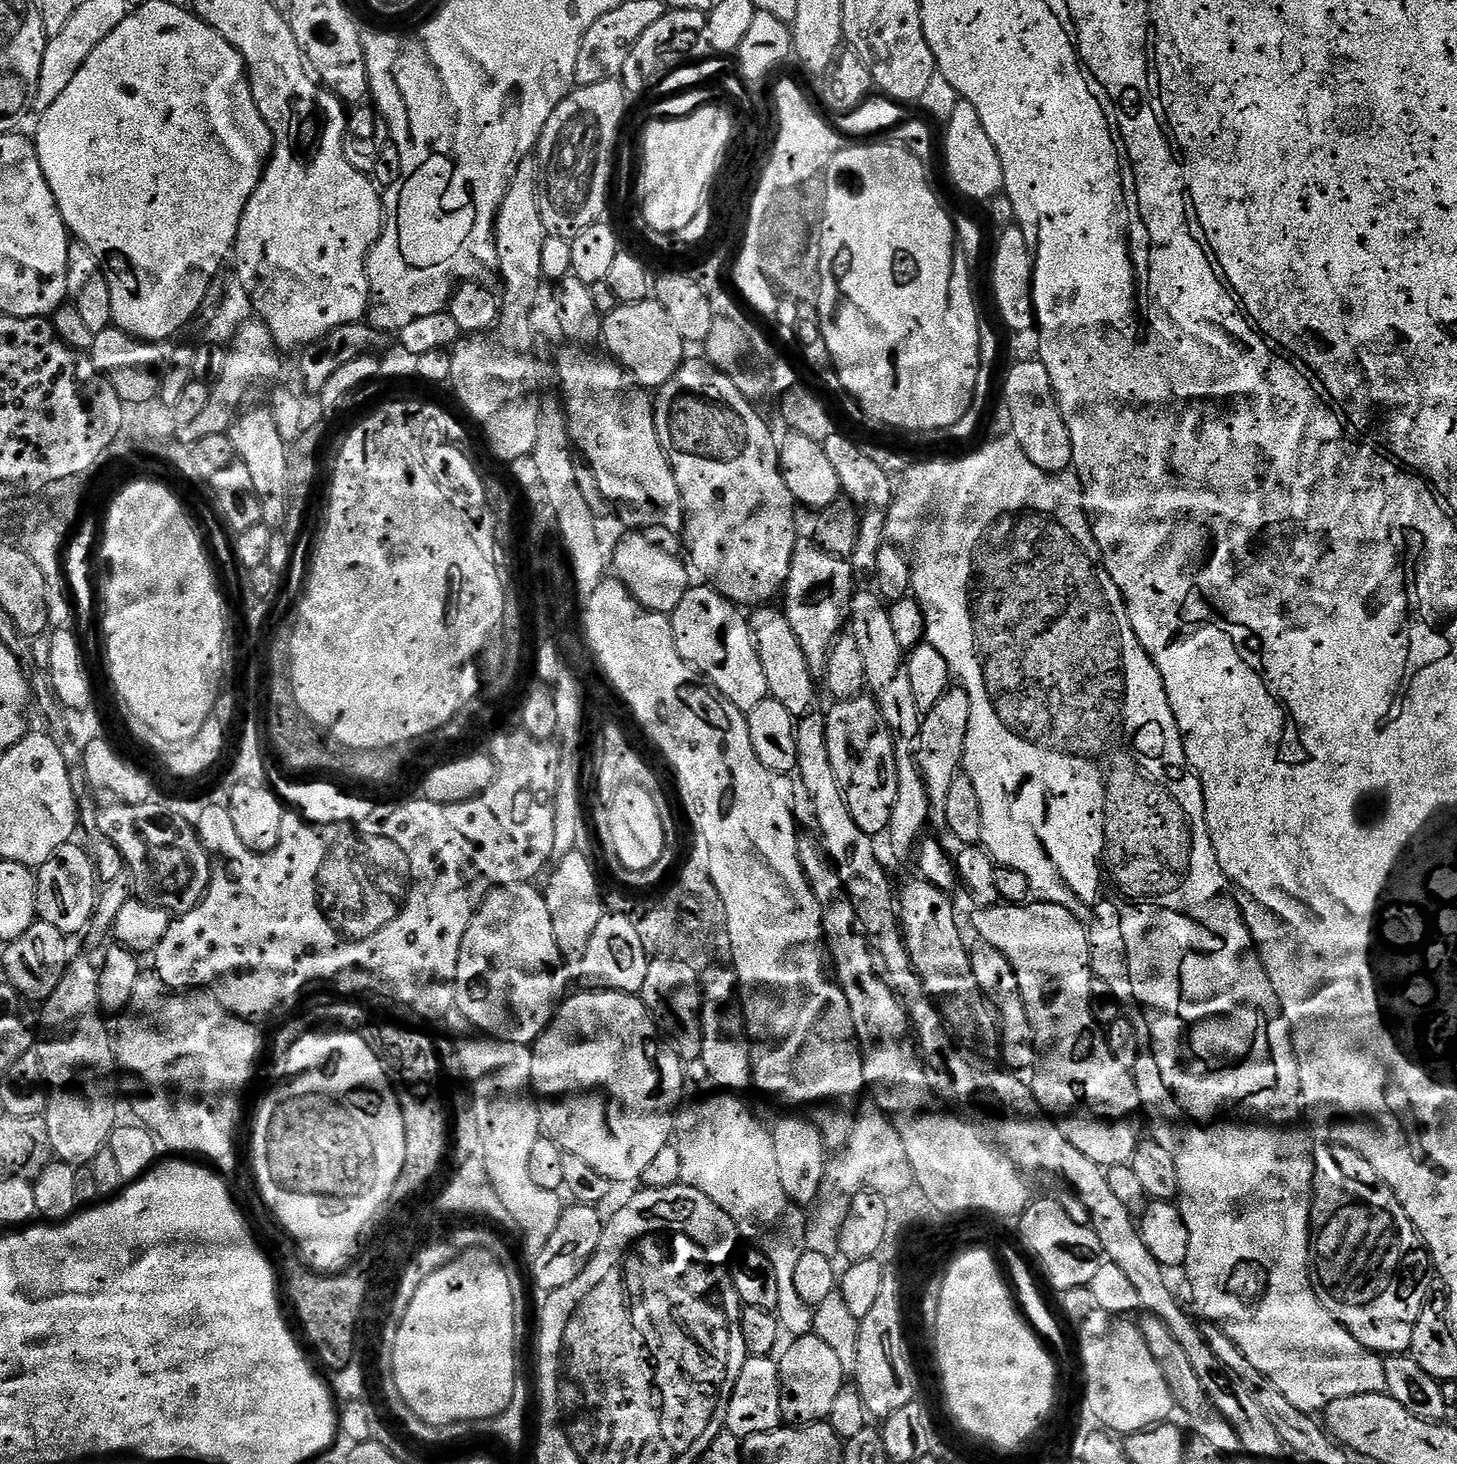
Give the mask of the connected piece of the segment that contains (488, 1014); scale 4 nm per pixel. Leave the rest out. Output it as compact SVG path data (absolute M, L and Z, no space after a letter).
M531 883L515 884L514 886L506 886L505 888L493 888L482 902L482 906L474 914L474 918L470 922L470 926L466 930L466 938L462 938L462 946L458 954L458 978L456 979L456 1006L455 1011L462 1013L468 1019L469 1025L473 1029L481 1028L481 1033L487 1034L489 1037L497 1040L505 1040L506 1042L514 1042L515 1044L535 1045L540 1039L540 1035L548 1029L552 1022L553 1016L556 1014L558 1005L565 999L568 988L568 972L569 965L565 964L562 958L562 950L558 950L558 938L554 938L554 925L550 922L550 910L546 910L546 902L544 901L543 891L539 887L533 886Z

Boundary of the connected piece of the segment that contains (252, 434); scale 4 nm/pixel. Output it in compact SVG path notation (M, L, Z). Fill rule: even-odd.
M271 407L241 411L228 427L226 434L237 457L246 466L246 470L250 470L250 478L254 481L254 490L260 503L261 521L273 530L279 529L289 510L286 480L289 445L285 444L282 434L278 434L278 422L274 422Z

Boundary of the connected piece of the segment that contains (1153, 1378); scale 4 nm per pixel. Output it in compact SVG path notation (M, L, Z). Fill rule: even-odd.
M1097 1310L1090 1314L1090 1318L1085 1319L1085 1326L1079 1334L1085 1356L1088 1358L1091 1383L1086 1389L1091 1393L1091 1405L1102 1417L1103 1427L1113 1434L1131 1434L1153 1428L1155 1424L1165 1423L1171 1417L1168 1415L1174 1412L1170 1386L1166 1384L1166 1378L1162 1376L1162 1370L1154 1354L1150 1354L1150 1346L1146 1346L1139 1327L1130 1321L1131 1319L1117 1318L1109 1312Z

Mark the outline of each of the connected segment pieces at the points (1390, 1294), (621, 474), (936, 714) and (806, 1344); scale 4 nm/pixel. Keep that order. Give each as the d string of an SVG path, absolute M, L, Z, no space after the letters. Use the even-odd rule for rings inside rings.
M1325 1142L1315 1149L1314 1155L1310 1229L1310 1256L1314 1261L1312 1287L1320 1296L1322 1306L1334 1314L1343 1328L1350 1329L1364 1348L1377 1354L1407 1353L1412 1347L1414 1326L1418 1326L1418 1314L1422 1314L1434 1291L1432 1253L1425 1248L1396 1192L1362 1154L1341 1144Z
M564 346L556 356L556 376L560 379L559 395L562 397L564 413L568 416L568 437L575 451L582 455L583 463L594 470L598 478L598 490L613 509L620 511L620 520L632 530L665 528L668 532L679 533L684 527L684 507L674 470L656 429L656 409L649 389L636 383L631 372L624 371L611 359L592 360L591 351L580 346Z
M952 686L946 694L942 694L942 698L938 698L938 702L930 709L929 712L923 713L920 721L920 739L916 749L916 761L920 767L920 773L924 779L924 785L928 791L928 801L933 804L932 814L930 817L933 825L943 825L944 809L940 807L946 802L946 796L950 791L951 783L954 782L956 776L961 771L964 763L964 747L966 746L966 730L970 726L970 698L966 694L963 686Z
M816 1335L798 1336L791 1341L792 1345L784 1352L784 1357L779 1357L780 1366L780 1405L784 1415L783 1423L788 1426L803 1426L805 1424L819 1424L827 1421L830 1409L834 1406L834 1401L838 1390L846 1383L846 1373L842 1370L842 1362L838 1354L834 1354L834 1349L822 1342L822 1338Z

